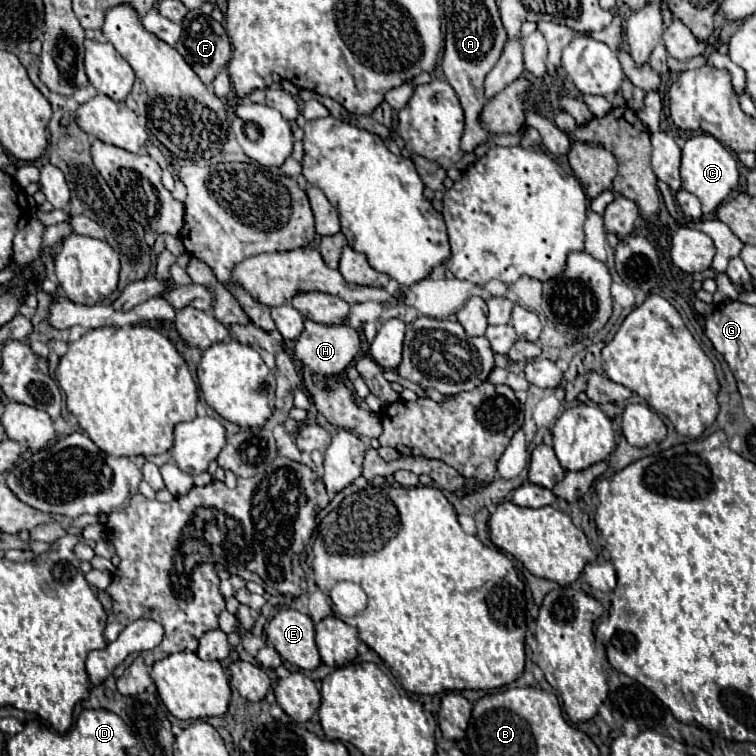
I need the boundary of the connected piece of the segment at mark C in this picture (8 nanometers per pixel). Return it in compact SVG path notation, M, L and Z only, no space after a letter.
M694 135L682 147L682 165L680 165L682 189L696 195L702 203L702 213L710 215L724 203L730 191L738 185L738 167L732 153L712 135Z

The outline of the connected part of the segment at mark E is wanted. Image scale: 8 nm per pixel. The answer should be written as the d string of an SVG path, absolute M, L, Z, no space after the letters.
M284 609L274 615L266 627L266 637L282 659L308 671L320 665L320 653L314 643L314 623L296 609Z

